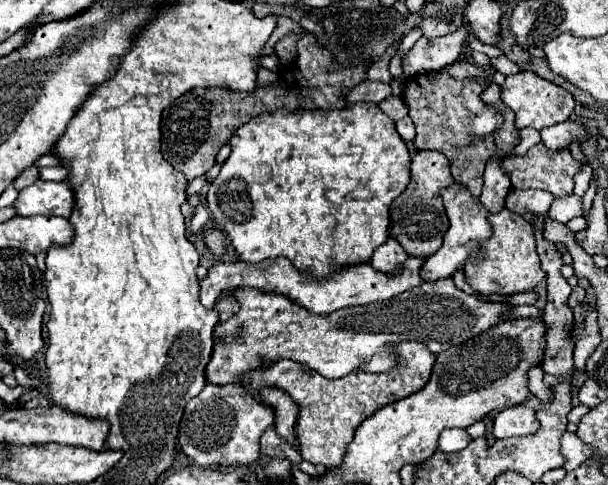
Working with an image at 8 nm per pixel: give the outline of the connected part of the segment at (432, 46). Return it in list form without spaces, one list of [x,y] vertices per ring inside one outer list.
[[[462,26],[448,36],[434,39],[422,36],[410,52],[402,58],[406,76],[416,76],[432,70],[438,72],[446,64],[452,64],[460,56],[462,44],[466,42],[466,38],[468,38],[468,26]]]

